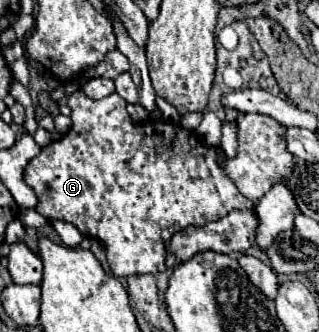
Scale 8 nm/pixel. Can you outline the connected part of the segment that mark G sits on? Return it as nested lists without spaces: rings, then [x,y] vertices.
[[[82,90],[74,92],[68,102],[72,110],[72,126],[58,142],[50,142],[24,168],[24,182],[36,192],[38,206],[34,208],[44,218],[62,220],[76,226],[82,236],[100,240],[108,256],[108,266],[114,276],[156,274],[166,270],[166,242],[188,226],[204,226],[226,216],[230,210],[254,208],[254,202],[244,198],[232,180],[218,164],[218,148],[202,144],[192,130],[172,126],[164,120],[148,120],[142,126],[134,124],[126,112],[126,102],[118,94],[102,100],[88,98]]]

